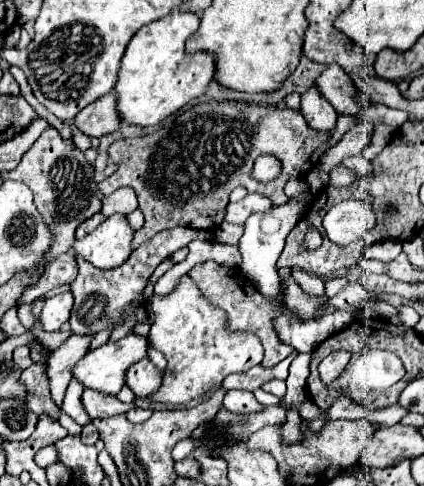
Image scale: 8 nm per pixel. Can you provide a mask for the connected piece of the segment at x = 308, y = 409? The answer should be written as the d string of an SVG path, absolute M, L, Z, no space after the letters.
M306 400L304 404L298 404L298 406L294 406L296 410L300 410L300 416L302 418L306 418L306 420L314 420L314 418L318 418L318 406L314 404L314 402L310 402L310 400Z

